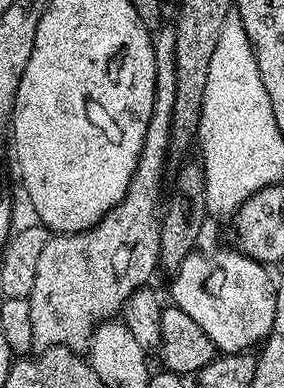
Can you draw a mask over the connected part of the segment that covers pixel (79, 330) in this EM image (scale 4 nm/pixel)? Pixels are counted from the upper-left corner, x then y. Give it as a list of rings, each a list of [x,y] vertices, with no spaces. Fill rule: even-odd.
[[[163,25],[153,35],[153,52],[155,53],[155,97],[153,98],[153,108],[151,109],[151,117],[147,123],[147,133],[143,141],[143,149],[139,153],[139,161],[137,162],[137,171],[131,177],[131,185],[127,185],[127,193],[123,197],[123,201],[119,201],[119,205],[115,205],[106,215],[91,229],[86,231],[76,231],[70,235],[54,234],[47,241],[47,245],[43,245],[43,254],[39,256],[39,266],[35,273],[35,289],[31,289],[28,301],[31,309],[31,337],[33,338],[33,347],[44,349],[46,347],[69,347],[75,352],[81,353],[89,346],[89,338],[93,335],[93,330],[101,323],[112,320],[114,316],[120,312],[125,305],[125,299],[131,297],[131,293],[135,293],[141,287],[146,286],[150,282],[149,278],[153,275],[153,270],[158,270],[160,261],[160,227],[161,215],[159,212],[163,207],[163,196],[161,197],[161,178],[165,175],[165,159],[170,158],[169,154],[169,138],[171,137],[171,109],[175,109],[175,33],[176,26]]]

